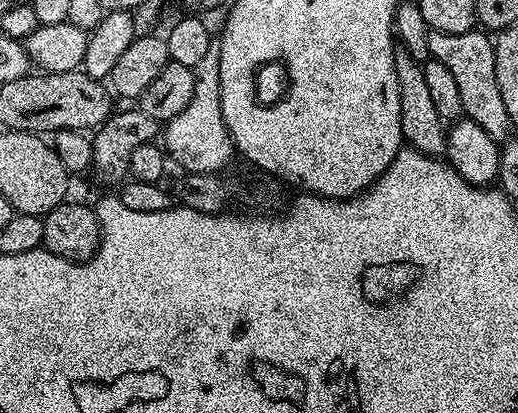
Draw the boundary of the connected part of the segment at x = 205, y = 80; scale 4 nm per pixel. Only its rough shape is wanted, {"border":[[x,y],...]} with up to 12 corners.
{"border":[[196,70],[188,108],[165,123],[183,171],[212,174],[236,151],[220,70]]}

